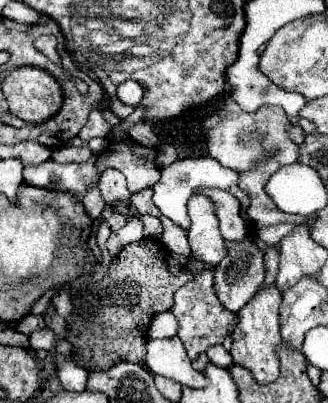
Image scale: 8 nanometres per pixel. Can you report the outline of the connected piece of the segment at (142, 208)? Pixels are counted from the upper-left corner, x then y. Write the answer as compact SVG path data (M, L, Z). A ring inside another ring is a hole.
M144 189L136 195L132 195L132 205L138 209L140 215L154 215L154 217L160 217L160 211L154 207L152 203L152 189Z

